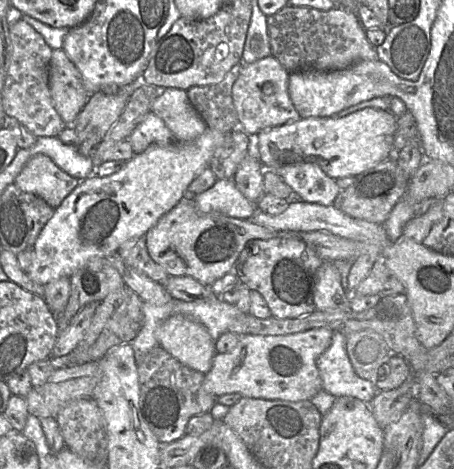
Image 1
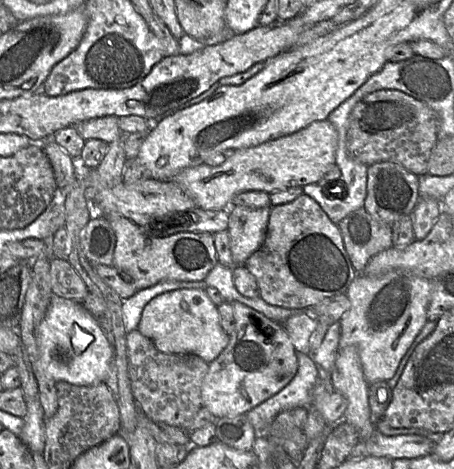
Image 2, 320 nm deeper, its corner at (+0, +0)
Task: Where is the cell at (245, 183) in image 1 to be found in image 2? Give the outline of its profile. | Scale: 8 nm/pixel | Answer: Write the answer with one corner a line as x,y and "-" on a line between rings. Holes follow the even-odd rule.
232,205
229,208
228,234
233,262
244,262
261,246
265,239
271,206
248,208

